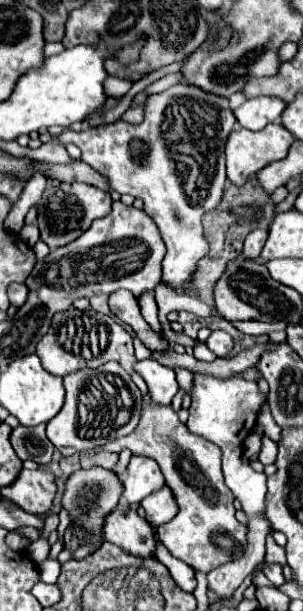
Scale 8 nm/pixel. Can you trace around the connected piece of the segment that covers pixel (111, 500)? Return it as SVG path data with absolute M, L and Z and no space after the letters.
M91 468L91 470L77 470L65 486L63 494L63 506L69 510L69 518L73 522L73 528L83 526L85 530L93 532L93 538L83 542L85 546L101 546L101 534L103 534L103 514L109 514L121 498L121 482L111 470L103 468Z

